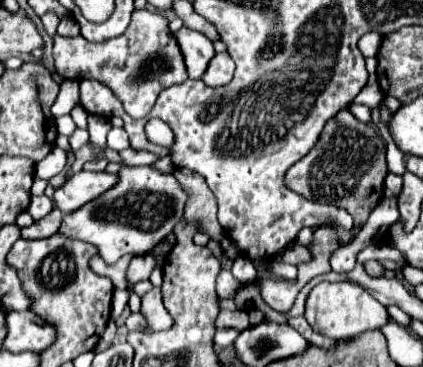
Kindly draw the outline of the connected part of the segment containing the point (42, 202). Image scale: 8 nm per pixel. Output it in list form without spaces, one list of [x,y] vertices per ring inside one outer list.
[[[32,196],[32,202],[26,212],[34,220],[42,220],[46,214],[50,214],[50,208],[52,208],[52,200],[48,196]]]

